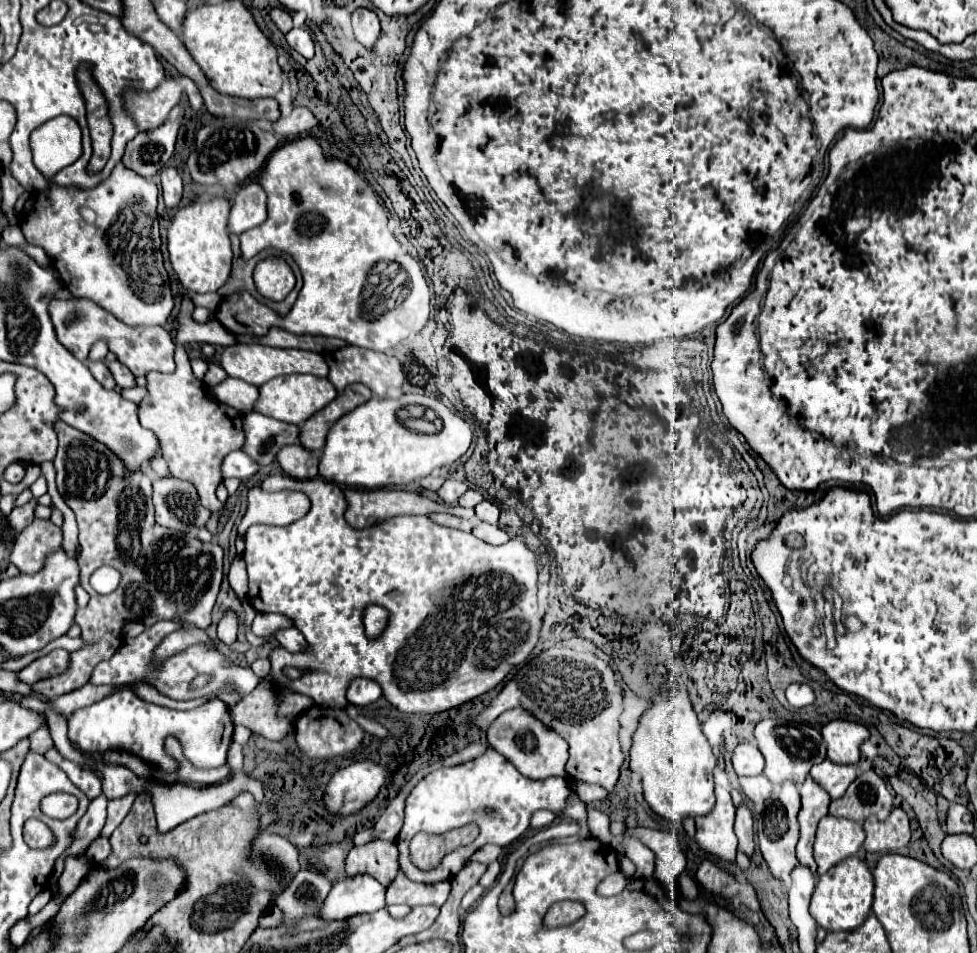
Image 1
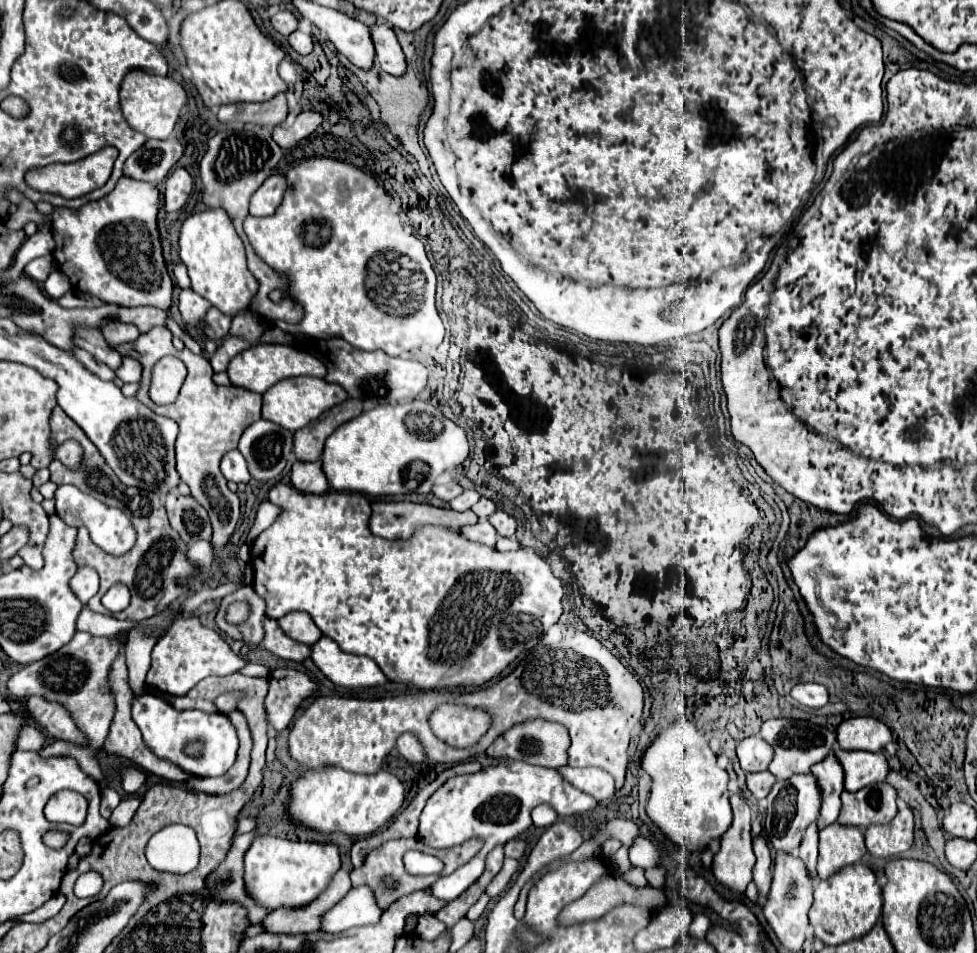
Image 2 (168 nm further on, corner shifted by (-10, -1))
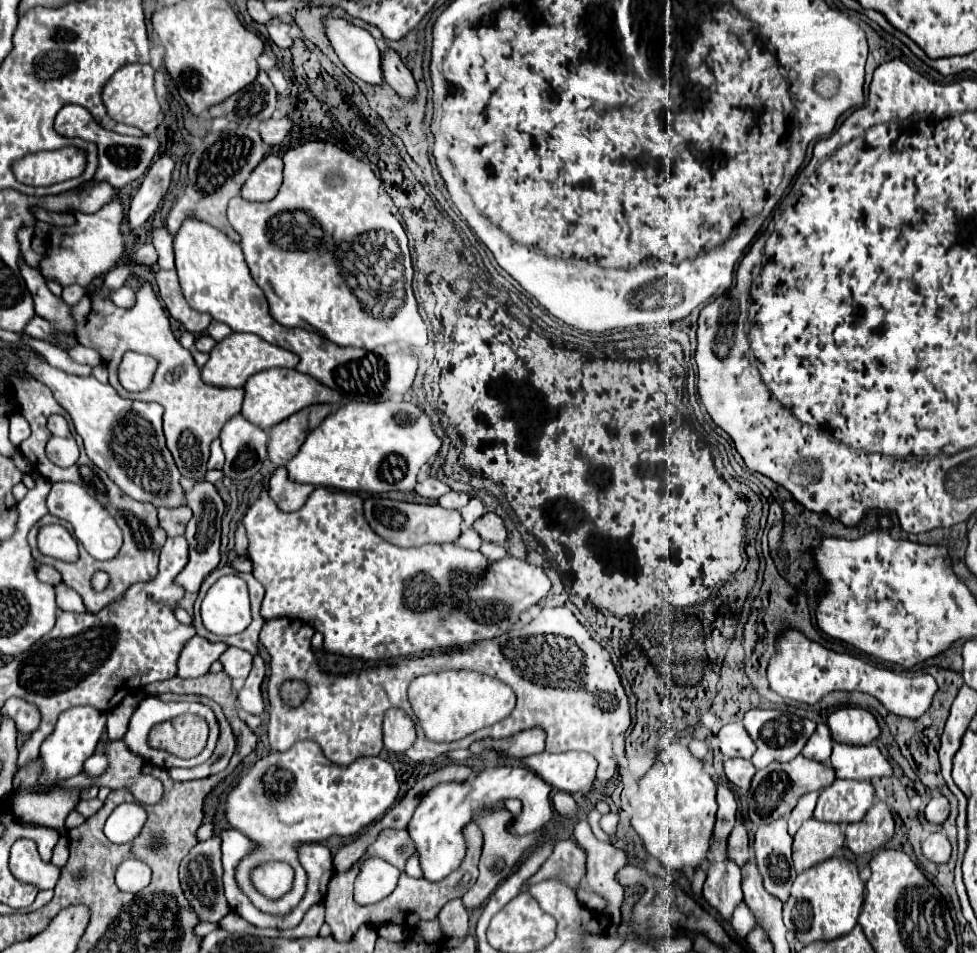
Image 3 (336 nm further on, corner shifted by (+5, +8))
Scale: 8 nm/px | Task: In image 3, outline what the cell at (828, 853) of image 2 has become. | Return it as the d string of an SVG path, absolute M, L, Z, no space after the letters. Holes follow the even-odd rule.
M808 819L794 835L794 843L792 843L794 869L802 873L812 865L830 859L842 847L844 847L844 833L840 825Z

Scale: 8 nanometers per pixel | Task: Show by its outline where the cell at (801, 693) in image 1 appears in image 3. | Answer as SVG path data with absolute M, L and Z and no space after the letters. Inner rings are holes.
M790 627L784 629L782 635L776 639L776 651L768 661L768 681L770 681L770 689L774 693L778 693L780 697L788 697L788 699L802 701L808 705L818 703L824 695L828 695L832 691L860 691L860 693L876 697L890 713L894 713L898 717L908 717L908 719L920 719L932 705L934 693L938 691L936 679L930 673L911 670L897 672L893 669L870 664L856 656L848 655L848 653L836 653L836 651L808 639L798 629L790 629Z

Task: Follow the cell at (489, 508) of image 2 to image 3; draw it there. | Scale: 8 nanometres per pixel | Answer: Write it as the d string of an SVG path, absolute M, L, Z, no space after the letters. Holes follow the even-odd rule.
M472 497L470 503L460 509L460 513L462 513L462 519L464 519L464 527L472 527L474 521L484 515L484 505L482 505L480 499Z

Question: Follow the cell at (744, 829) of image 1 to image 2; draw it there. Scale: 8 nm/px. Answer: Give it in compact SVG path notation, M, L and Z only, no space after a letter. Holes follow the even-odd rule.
M757 834L753 836L753 852L757 856L757 862L753 866L753 880L759 888L759 896L761 900L767 898L767 892L769 892L769 886L771 886L771 850L767 846L767 840Z

